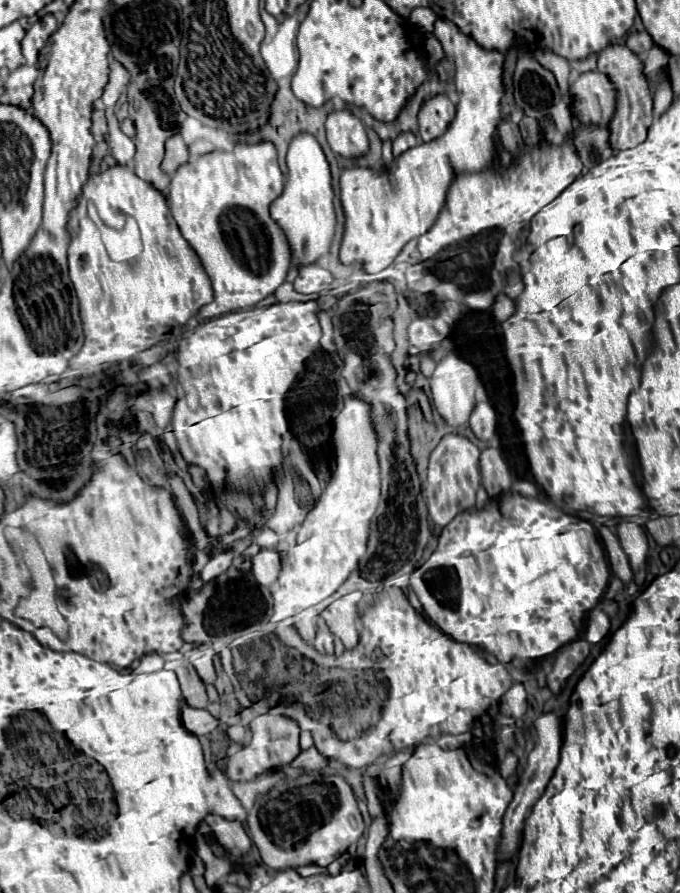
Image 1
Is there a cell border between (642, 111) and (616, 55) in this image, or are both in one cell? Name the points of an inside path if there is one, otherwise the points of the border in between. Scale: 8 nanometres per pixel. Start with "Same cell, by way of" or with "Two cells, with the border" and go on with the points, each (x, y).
Same cell, by way of (635, 85)

